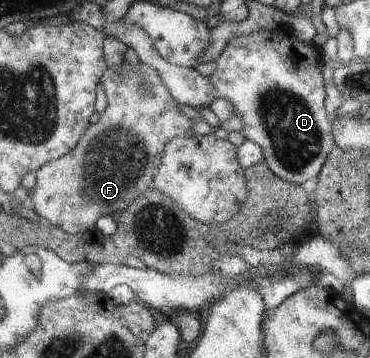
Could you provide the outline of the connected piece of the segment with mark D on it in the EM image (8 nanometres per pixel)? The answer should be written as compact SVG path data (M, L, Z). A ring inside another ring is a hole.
M293 29L262 31L262 33L234 37L215 64L210 81L218 91L218 98L229 99L234 105L234 112L242 115L244 119L242 133L246 140L252 140L262 147L268 167L280 179L294 185L300 186L309 179L319 179L336 143L333 134L333 117L326 114L324 107L326 87L324 87L322 63L316 45L300 41Z

